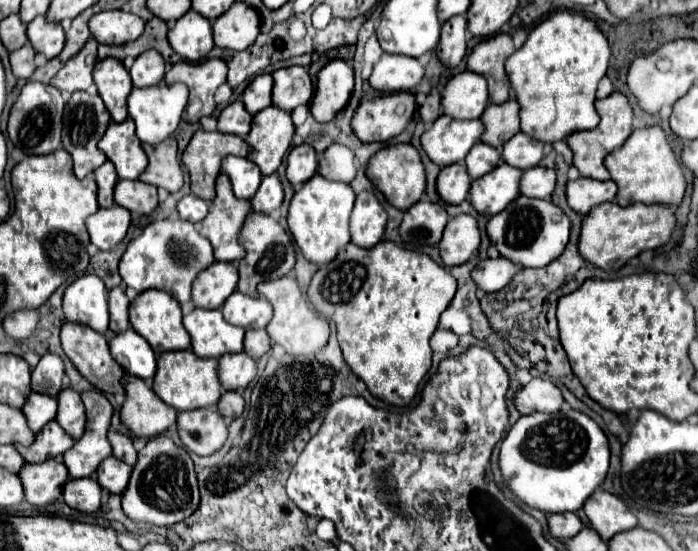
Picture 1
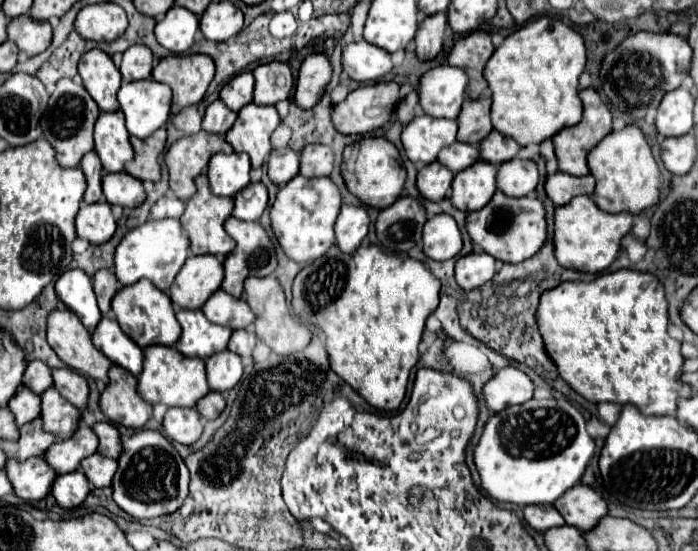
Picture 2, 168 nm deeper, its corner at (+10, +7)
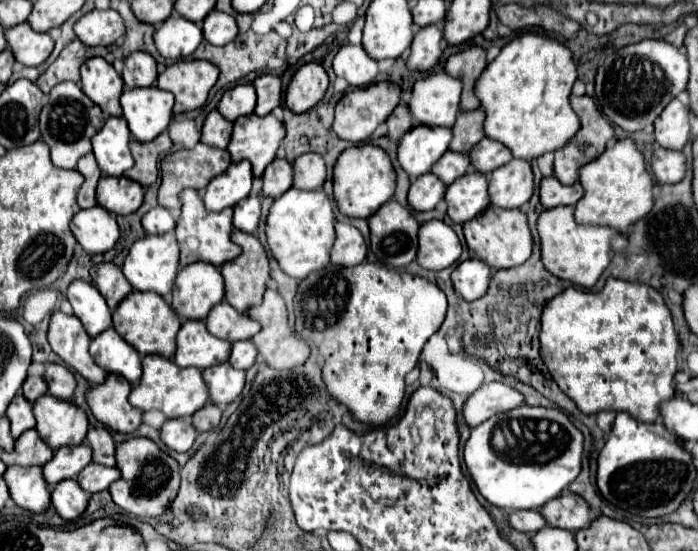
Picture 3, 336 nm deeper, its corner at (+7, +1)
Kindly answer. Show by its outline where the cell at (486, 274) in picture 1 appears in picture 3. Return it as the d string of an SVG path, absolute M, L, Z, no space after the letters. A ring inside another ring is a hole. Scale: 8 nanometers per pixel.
M480 259L462 261L452 271L452 283L454 283L454 289L466 301L480 299L486 293L488 283L490 283L490 267Z

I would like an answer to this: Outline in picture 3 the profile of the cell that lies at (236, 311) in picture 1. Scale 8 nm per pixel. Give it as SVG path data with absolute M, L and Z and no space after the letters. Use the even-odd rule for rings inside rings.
M220 301L206 317L206 327L212 335L228 339L230 343L240 339L252 339L260 331L260 323L250 319L246 313L236 311L230 303Z

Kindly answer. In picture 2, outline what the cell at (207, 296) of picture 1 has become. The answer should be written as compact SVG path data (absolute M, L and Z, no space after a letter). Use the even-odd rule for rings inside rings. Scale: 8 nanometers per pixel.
M191 255L171 285L171 301L181 309L201 309L221 287L223 263L215 255Z

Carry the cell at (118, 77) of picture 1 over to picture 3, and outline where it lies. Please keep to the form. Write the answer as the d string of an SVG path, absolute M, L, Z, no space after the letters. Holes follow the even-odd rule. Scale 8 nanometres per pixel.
M92 57L84 61L80 73L82 73L82 91L96 105L102 107L104 115L122 115L118 99L122 95L124 81L114 71L114 67L102 57Z

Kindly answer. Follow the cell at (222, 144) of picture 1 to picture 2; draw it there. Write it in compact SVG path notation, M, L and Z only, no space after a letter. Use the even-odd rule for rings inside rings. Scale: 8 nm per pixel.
M205 131L191 137L181 137L167 149L165 163L169 169L169 189L177 199L187 201L193 195L193 179L207 167L215 153L233 153L233 147L223 135Z

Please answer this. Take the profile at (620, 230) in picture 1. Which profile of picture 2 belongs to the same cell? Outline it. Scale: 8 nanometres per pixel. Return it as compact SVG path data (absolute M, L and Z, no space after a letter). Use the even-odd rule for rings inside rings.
M587 195L573 197L563 207L555 209L555 227L553 227L553 245L555 259L565 269L575 269L583 273L599 273L607 269L619 253L621 239L631 231L633 215L631 213L605 213L595 207L593 199Z

